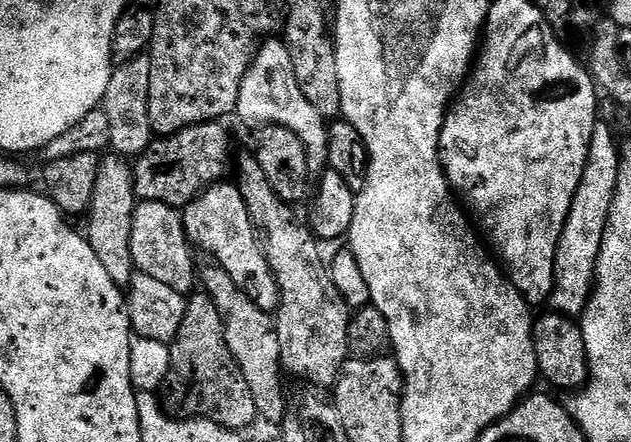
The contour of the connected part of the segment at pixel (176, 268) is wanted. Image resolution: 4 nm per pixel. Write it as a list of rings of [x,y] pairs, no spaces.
[[[139,201],[133,215],[131,250],[138,272],[151,275],[153,279],[184,295],[196,288],[197,267],[191,259],[193,249],[188,242],[180,210],[176,206],[156,201]]]

